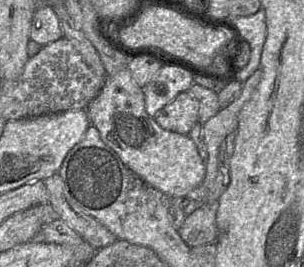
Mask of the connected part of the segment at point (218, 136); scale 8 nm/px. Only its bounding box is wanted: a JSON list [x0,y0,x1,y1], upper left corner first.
[196,68,262,205]

